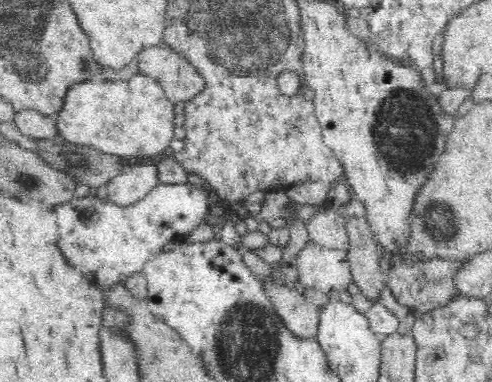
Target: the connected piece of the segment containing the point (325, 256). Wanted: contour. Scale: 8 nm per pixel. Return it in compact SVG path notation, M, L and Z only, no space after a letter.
M308 240L307 245L296 255L298 279L309 288L316 288L323 294L335 296L342 290L349 290L352 273L347 258L351 257L348 250L333 249Z

